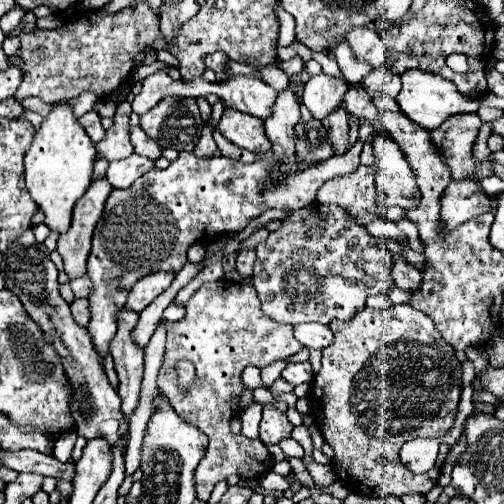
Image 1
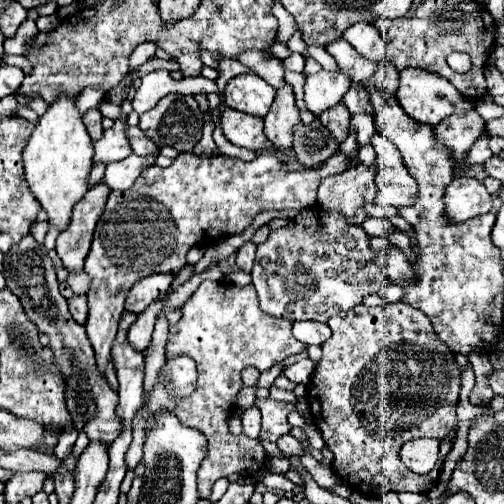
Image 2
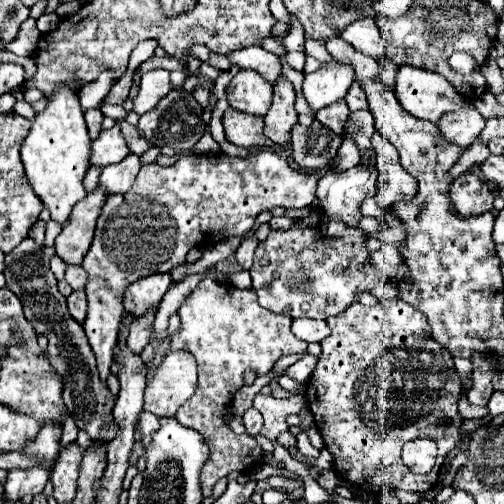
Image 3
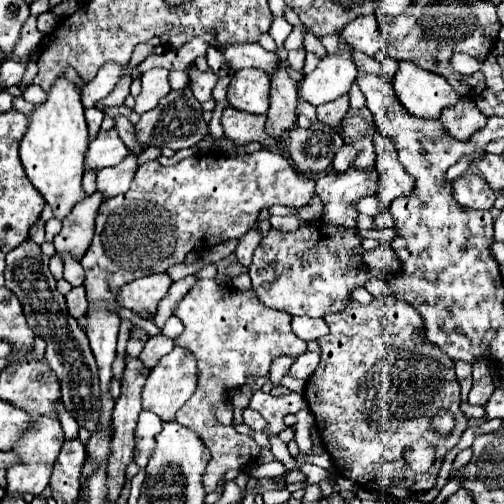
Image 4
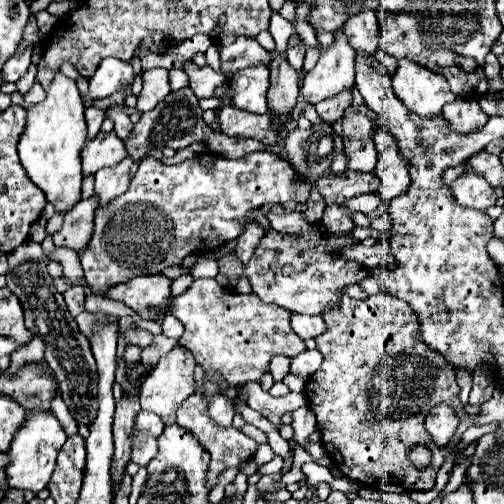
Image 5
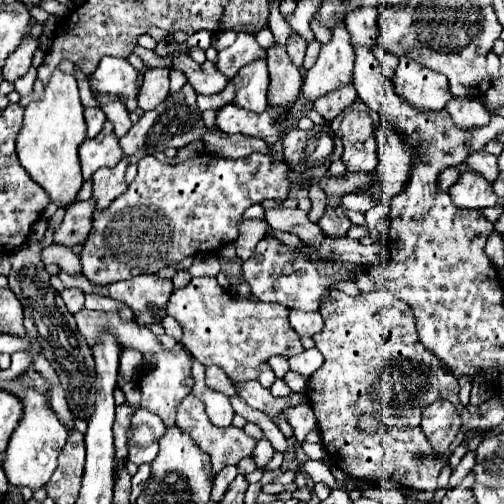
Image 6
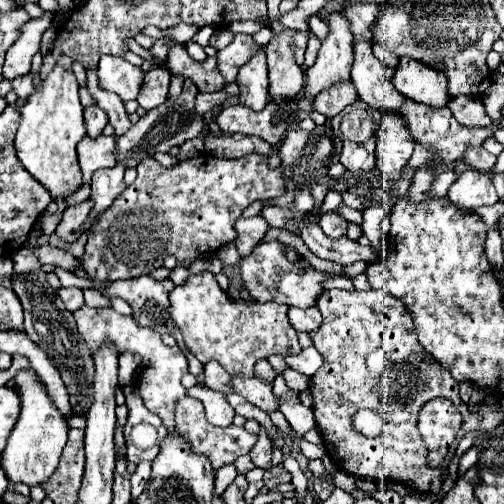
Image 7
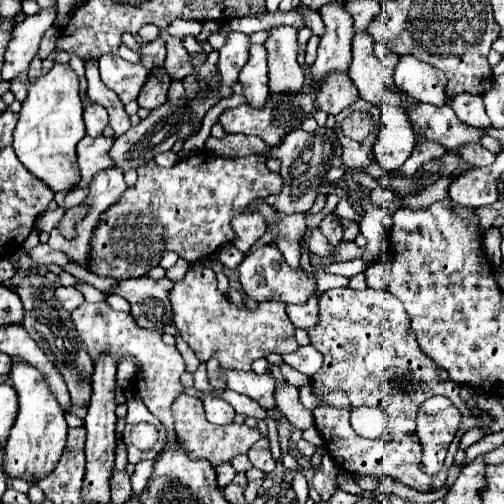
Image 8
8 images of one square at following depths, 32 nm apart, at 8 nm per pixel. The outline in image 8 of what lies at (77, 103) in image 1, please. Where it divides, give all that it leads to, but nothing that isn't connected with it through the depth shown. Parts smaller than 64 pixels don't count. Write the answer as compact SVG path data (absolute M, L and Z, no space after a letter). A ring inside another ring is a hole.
M104 54L100 56L100 78L102 82L114 90L124 104L138 98L142 86L146 84L150 70L142 66L142 62L128 62L120 56Z

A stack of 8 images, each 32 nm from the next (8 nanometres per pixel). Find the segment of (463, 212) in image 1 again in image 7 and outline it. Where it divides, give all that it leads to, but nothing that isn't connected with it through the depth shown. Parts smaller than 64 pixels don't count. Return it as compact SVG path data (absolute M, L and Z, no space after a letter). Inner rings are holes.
M466 170L464 174L460 174L458 180L450 186L448 198L458 208L466 208L466 210L492 206L498 202L492 174L476 172L476 170Z

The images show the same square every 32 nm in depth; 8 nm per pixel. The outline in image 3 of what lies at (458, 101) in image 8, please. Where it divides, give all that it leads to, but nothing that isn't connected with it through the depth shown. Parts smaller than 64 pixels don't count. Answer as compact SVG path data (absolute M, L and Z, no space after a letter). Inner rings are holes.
M466 102L460 112L448 112L448 116L442 116L438 120L442 136L460 146L470 146L482 132L484 124L486 118L470 102Z

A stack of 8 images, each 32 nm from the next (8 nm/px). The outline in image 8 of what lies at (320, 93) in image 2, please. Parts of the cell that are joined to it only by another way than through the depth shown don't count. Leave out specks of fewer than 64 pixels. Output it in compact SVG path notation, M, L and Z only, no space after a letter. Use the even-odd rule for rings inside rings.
M342 2L324 4L320 8L320 16L326 26L326 32L320 38L318 58L310 68L316 88L322 84L322 76L326 76L330 70L348 70L348 64L352 60L350 44L354 38L352 16L348 16L348 10Z

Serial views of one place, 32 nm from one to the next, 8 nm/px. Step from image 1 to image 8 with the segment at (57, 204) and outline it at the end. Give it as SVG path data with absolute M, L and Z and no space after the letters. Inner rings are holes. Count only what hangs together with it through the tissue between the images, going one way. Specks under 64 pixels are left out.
M54 64L46 74L28 84L28 96L22 102L20 120L14 130L14 152L18 160L54 192L68 190L80 182L76 164L76 144L84 138L82 100L78 94L78 74L70 64Z

